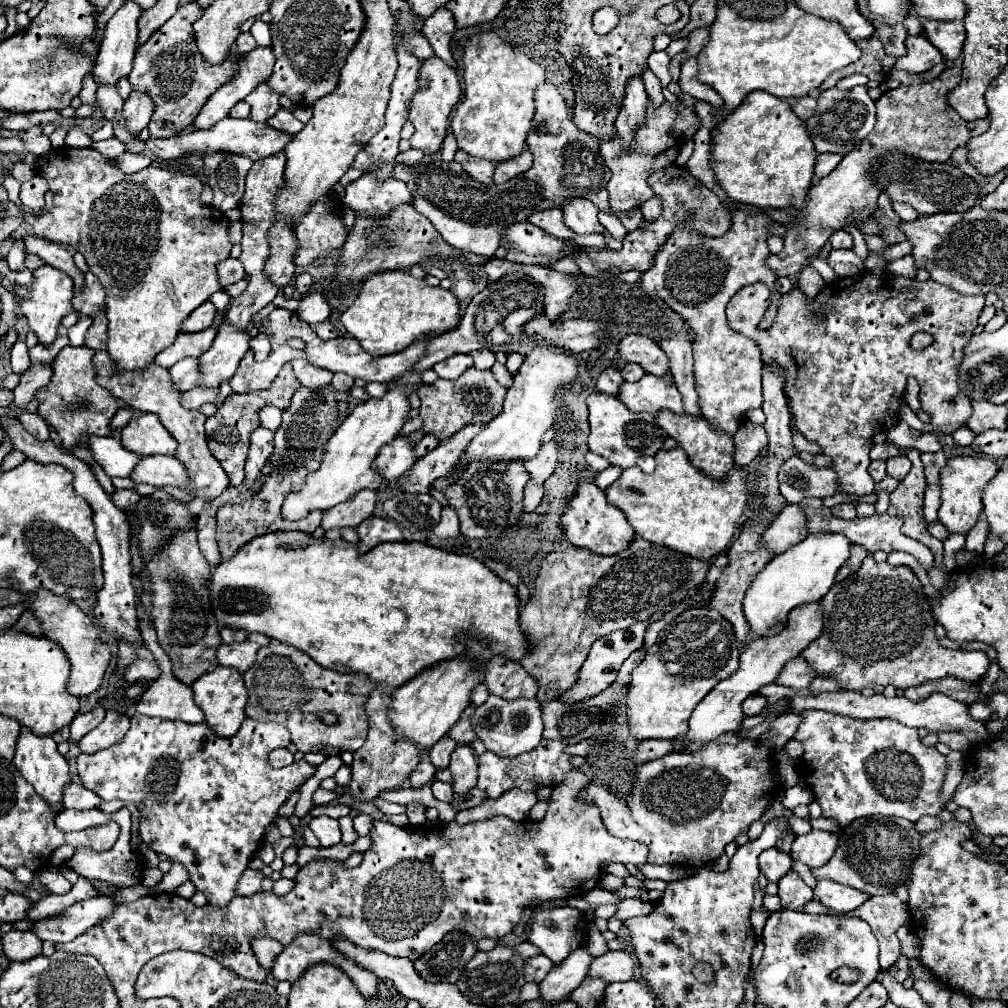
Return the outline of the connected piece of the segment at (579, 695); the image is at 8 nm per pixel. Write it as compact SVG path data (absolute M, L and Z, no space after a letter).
M636 622L632 624L630 628L626 630L620 630L620 632L612 632L600 640L594 642L590 654L588 654L588 660L584 662L584 666L580 668L578 672L578 680L576 680L576 686L568 688L558 700L564 702L564 704L572 704L572 702L584 702L596 694L600 694L602 690L606 690L614 680L616 680L616 674L622 666L622 662L636 650L642 646L644 642L644 634L648 630L648 622Z

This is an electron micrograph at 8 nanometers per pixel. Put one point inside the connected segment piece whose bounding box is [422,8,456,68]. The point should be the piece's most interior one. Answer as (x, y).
(439, 29)

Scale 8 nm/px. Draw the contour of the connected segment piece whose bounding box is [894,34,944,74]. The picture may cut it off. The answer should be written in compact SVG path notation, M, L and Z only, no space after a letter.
M908 36L906 38L906 50L908 54L904 58L898 58L894 68L906 70L912 74L920 74L930 70L932 66L940 64L944 58L938 54L938 50L926 40L926 36Z

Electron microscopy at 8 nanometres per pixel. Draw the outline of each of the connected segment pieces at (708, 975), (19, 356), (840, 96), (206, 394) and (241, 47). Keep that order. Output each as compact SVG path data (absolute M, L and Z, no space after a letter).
M698 962L698 964L692 968L692 974L694 974L694 978L696 978L698 982L702 982L702 984L712 984L712 982L714 982L714 970L712 970L712 966L706 964L706 962Z
M18 340L14 346L12 346L12 352L10 352L10 366L12 366L12 372L14 374L24 374L30 366L30 356L28 356L28 348L24 344L24 340Z
M856 86L852 90L838 90L838 88L824 90L818 98L816 114L806 120L808 134L810 134L810 138L814 142L814 150L818 154L852 152L872 132L874 124L876 124L876 106L874 106L874 100L868 96L866 86Z
M192 388L182 394L182 406L190 410L198 410L206 402L216 402L218 392L216 390L202 390L202 388Z
M242 32L236 40L236 50L238 54L248 54L252 48L256 48L256 40L252 38L250 32Z

